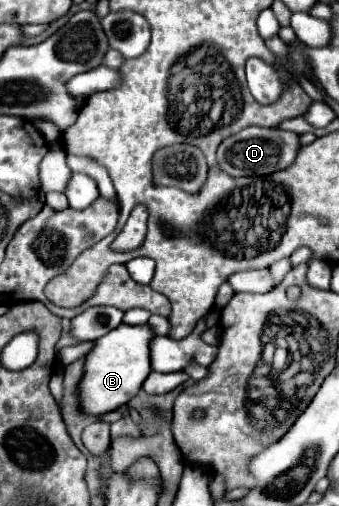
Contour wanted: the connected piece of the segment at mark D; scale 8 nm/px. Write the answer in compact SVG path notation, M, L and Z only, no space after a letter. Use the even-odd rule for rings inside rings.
M246 127L220 143L218 165L232 177L270 175L288 169L294 163L300 147L300 137L292 131L282 131L278 127Z

